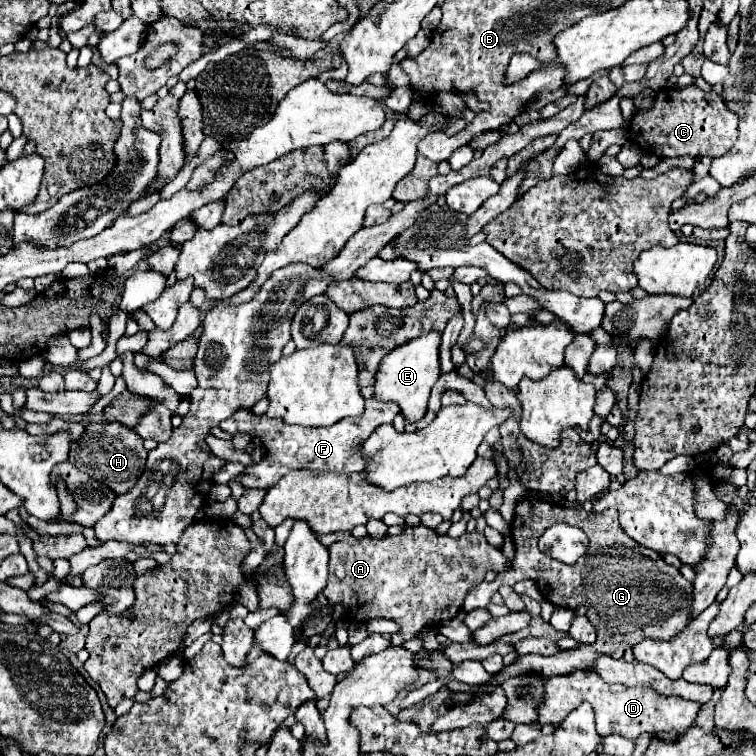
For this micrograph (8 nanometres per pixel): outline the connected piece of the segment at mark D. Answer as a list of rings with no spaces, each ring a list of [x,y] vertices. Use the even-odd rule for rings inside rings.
[[[577,670],[573,674],[553,676],[547,680],[547,686],[543,692],[543,702],[539,702],[537,722],[557,726],[565,720],[565,716],[569,712],[573,712],[583,702],[589,702],[593,706],[595,718],[597,718],[597,732],[601,736],[619,734],[629,740],[639,738],[639,734],[643,734],[643,732],[663,732],[663,730],[685,732],[693,724],[693,720],[701,708],[701,704],[691,702],[691,700],[683,700],[683,698],[675,698],[675,696],[665,698],[649,688],[625,688],[621,684],[607,684],[595,672]]]

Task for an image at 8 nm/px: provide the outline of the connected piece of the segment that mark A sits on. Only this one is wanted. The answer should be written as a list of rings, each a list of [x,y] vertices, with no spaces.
[[[427,526],[407,528],[399,536],[361,540],[349,536],[329,548],[329,582],[323,590],[329,604],[343,604],[351,610],[353,622],[365,624],[371,618],[395,620],[405,640],[415,638],[423,628],[439,628],[461,610],[465,594],[483,582],[485,572],[501,572],[507,560],[491,546],[483,534],[463,534],[461,538],[439,536]]]

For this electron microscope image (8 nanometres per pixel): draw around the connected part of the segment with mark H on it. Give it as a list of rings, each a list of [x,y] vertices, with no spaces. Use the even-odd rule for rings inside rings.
[[[93,420],[85,424],[83,436],[71,444],[69,460],[79,470],[91,474],[91,478],[107,484],[115,494],[125,494],[129,488],[135,486],[139,476],[143,474],[147,450],[143,448],[143,438],[139,438],[135,430],[123,426],[121,422]]]

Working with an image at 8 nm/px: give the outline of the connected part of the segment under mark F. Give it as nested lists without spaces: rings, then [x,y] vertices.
[[[373,398],[367,400],[365,414],[361,418],[345,418],[343,422],[337,422],[331,428],[303,428],[303,426],[289,426],[281,422],[281,418],[267,418],[267,416],[255,416],[249,410],[237,410],[231,418],[221,422],[221,430],[229,434],[249,434],[251,438],[259,438],[267,456],[261,460],[261,464],[245,466],[241,474],[235,476],[235,480],[243,488],[263,488],[269,490],[281,480],[281,466],[289,470],[307,468],[313,472],[359,472],[365,466],[365,458],[361,458],[361,444],[371,436],[371,432],[387,422],[393,422],[399,408],[393,402],[377,402]]]

